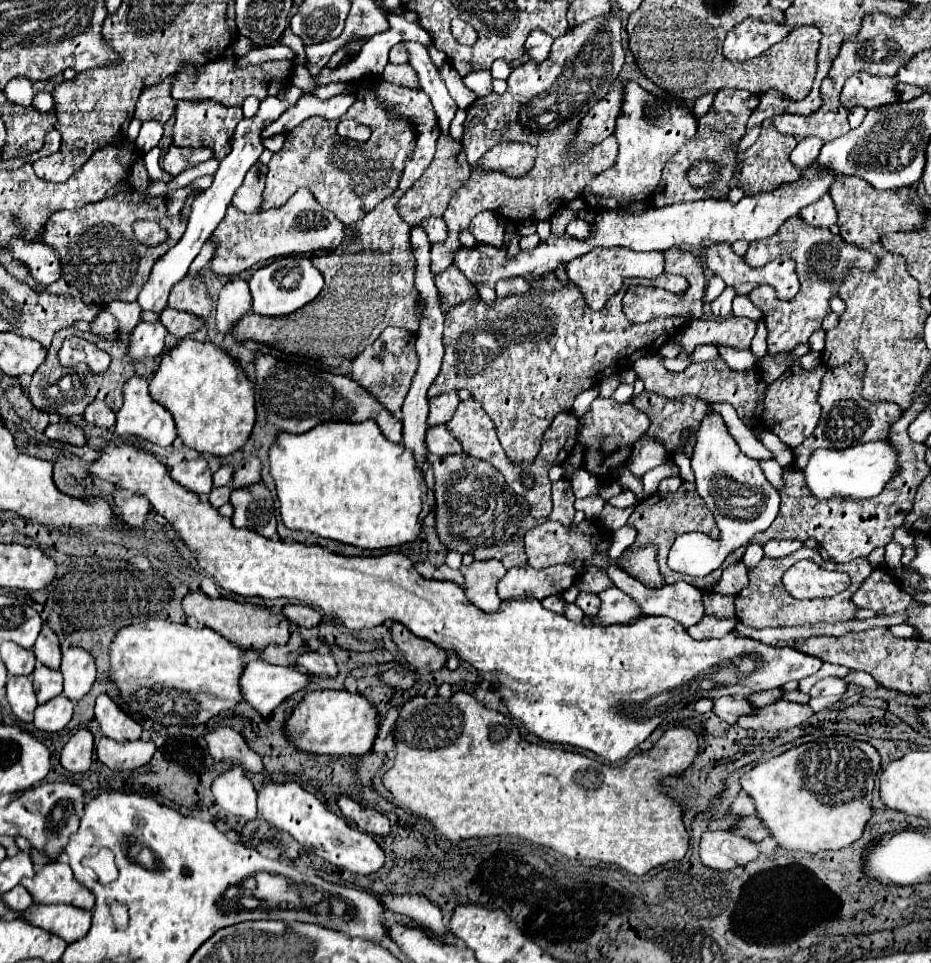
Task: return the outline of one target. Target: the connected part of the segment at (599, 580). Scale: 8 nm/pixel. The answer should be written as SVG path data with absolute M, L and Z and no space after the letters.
M593 565L591 569L587 569L577 581L575 581L579 591L587 591L587 593L601 593L603 589L611 587L611 581L605 573L605 569L599 569L597 565Z

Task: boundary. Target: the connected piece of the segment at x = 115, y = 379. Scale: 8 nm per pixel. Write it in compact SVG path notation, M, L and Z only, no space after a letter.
M73 326L67 327L67 329L61 329L59 333L55 333L55 339L49 347L49 353L47 353L47 359L43 361L43 365L39 365L39 369L33 373L33 379L29 383L29 397L33 401L33 405L45 413L57 413L61 417L71 417L71 415L83 415L85 407L93 401L105 401L109 409L113 411L119 411L121 409L121 403L123 403L123 395L121 395L121 389L125 385L127 379L139 375L139 377L147 377L155 371L155 361L153 359L145 359L145 361L127 361L127 343L129 343L129 335L127 333L113 333L105 339L99 339L97 345L99 347L105 347L105 351L111 355L111 365L105 373L101 375L91 375L91 373L79 373L77 367L73 369L65 369L61 367L59 363L59 357L57 357L57 351L61 347L61 343L76 335L77 329Z

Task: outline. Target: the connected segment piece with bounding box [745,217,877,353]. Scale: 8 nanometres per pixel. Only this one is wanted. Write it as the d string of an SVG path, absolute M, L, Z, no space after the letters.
M791 217L787 219L779 231L773 237L753 241L749 245L749 251L745 253L745 261L751 265L765 265L779 257L781 253L787 253L795 263L797 263L797 277L801 283L799 293L795 299L781 301L775 297L775 291L767 285L755 287L749 297L751 301L763 311L763 319L769 329L767 345L769 353L779 353L779 351L793 351L797 345L807 343L811 333L821 329L823 319L831 313L829 299L837 295L839 291L839 281L843 281L843 273L849 269L859 269L873 273L877 269L877 257L867 253L865 249L843 243L839 235L833 235L829 229L823 227L809 227L803 223L801 217Z

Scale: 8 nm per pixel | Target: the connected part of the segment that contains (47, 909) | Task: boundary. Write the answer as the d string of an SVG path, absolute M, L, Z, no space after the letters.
M31 905L25 917L67 943L81 939L89 931L89 911L73 905Z

